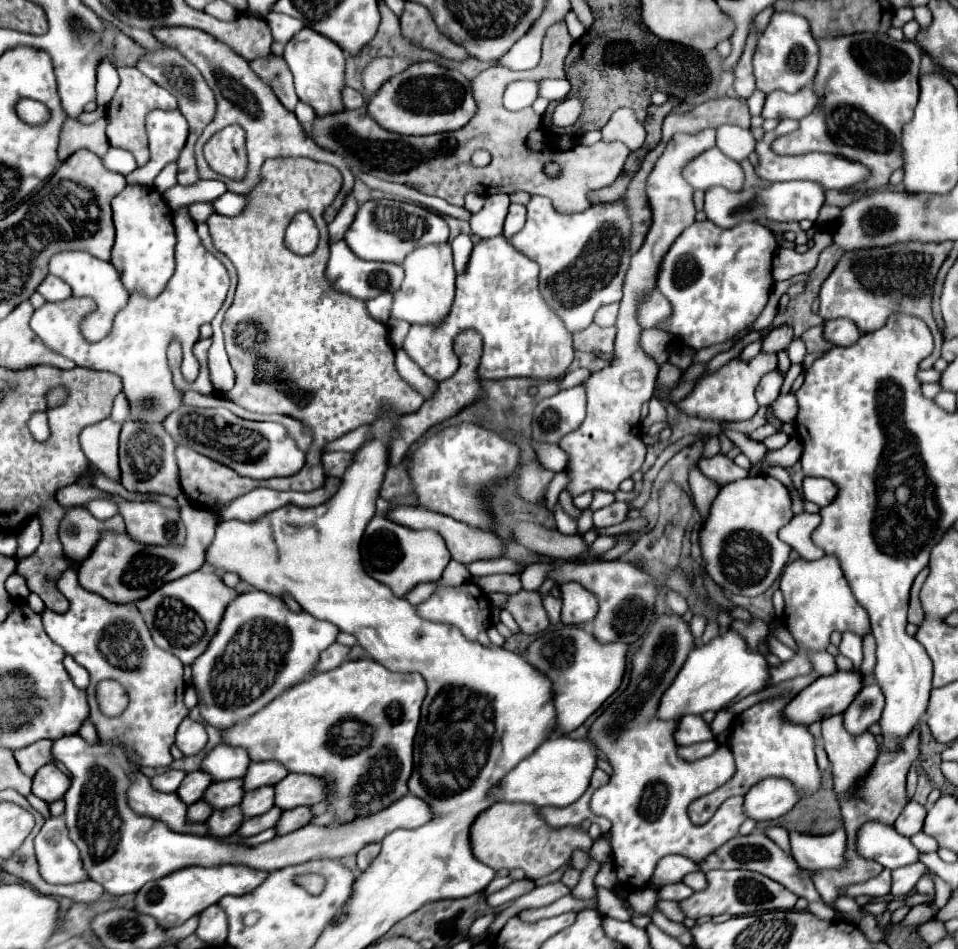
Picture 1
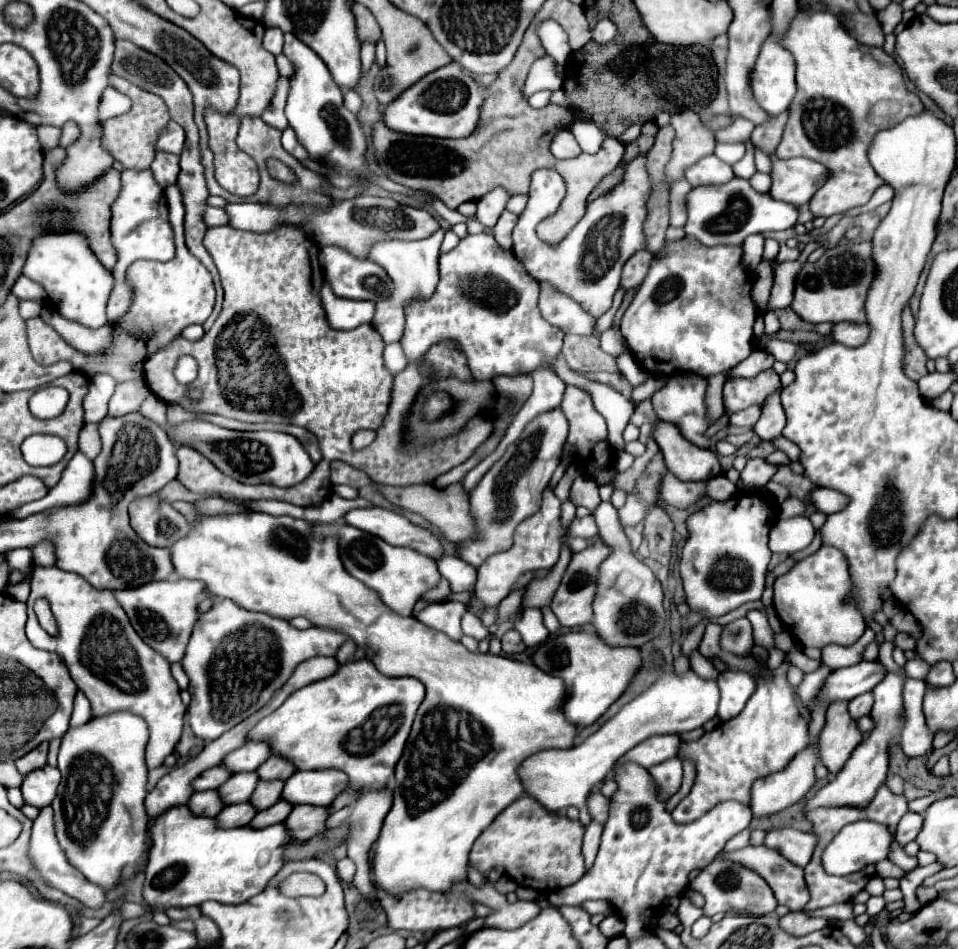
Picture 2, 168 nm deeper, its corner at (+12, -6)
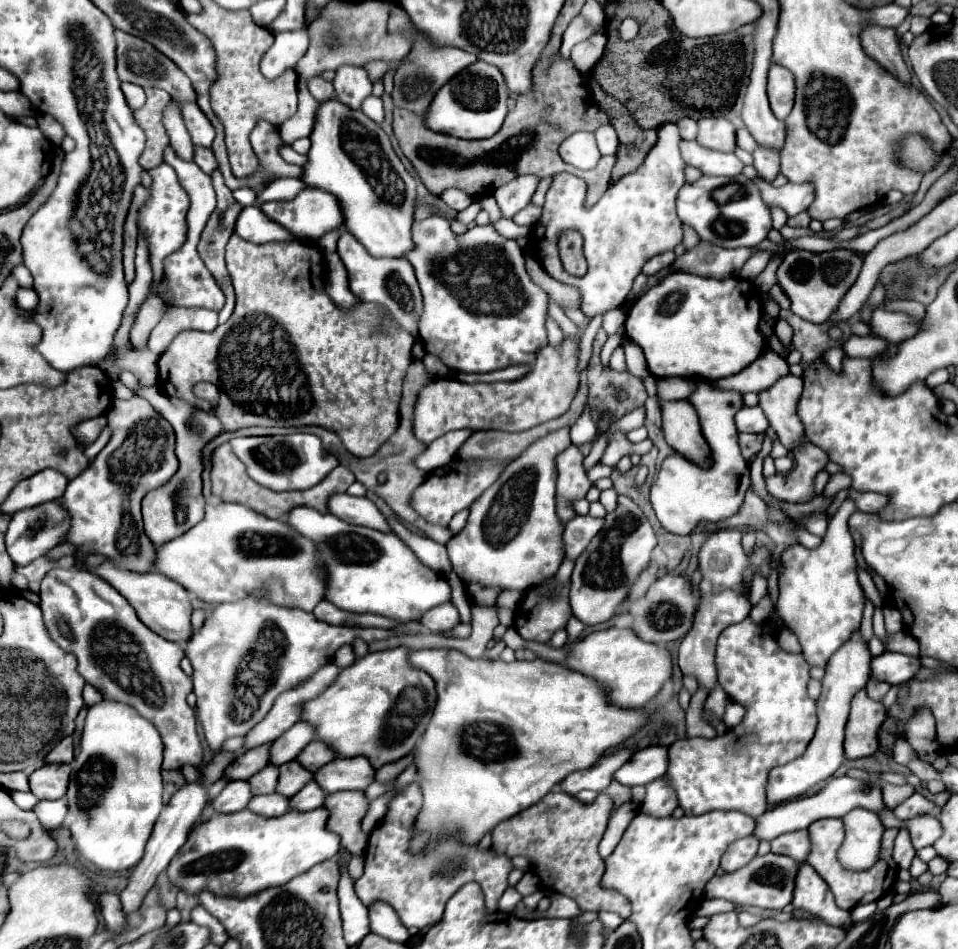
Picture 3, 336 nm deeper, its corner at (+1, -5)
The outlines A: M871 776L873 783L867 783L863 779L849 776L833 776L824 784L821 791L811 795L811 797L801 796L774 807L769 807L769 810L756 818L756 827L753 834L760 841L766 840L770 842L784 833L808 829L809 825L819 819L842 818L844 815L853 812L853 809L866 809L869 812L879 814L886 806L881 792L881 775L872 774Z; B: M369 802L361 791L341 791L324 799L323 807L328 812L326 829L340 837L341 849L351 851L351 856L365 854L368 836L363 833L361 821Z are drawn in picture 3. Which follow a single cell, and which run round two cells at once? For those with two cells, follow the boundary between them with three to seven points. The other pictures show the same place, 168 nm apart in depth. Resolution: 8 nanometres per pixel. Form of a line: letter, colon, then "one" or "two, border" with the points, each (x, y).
A: one
B: one

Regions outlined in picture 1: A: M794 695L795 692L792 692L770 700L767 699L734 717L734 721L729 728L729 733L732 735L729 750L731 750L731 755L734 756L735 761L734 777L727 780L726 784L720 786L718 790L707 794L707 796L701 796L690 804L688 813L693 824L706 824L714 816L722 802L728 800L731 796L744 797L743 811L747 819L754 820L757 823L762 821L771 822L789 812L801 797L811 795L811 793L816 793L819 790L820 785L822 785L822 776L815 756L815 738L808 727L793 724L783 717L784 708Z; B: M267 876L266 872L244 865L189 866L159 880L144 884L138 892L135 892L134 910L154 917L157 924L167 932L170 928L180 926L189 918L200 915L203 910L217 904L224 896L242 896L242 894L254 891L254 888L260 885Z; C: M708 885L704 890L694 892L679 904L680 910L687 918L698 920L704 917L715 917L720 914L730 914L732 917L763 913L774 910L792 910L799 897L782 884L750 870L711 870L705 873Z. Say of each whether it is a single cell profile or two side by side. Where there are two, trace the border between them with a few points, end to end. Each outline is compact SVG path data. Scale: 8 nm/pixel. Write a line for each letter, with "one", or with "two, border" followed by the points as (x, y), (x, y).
A: two, border (742, 796), (758, 781), (770, 776), (787, 779), (801, 796)
B: one
C: one

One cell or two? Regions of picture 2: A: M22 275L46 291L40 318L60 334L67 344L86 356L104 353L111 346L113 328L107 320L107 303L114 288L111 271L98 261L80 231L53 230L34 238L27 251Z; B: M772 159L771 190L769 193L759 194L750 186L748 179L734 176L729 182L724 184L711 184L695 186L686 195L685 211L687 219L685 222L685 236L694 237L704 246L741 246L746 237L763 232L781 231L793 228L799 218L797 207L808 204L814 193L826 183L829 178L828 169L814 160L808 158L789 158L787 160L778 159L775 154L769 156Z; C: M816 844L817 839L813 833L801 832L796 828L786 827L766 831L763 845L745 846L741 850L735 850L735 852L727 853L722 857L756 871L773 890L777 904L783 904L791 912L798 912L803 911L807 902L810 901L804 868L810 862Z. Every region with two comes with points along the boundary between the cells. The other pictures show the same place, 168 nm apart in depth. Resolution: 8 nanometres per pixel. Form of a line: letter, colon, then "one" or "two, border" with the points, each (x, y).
A: two, border (44, 306), (50, 307), (64, 318), (78, 322), (85, 327), (96, 328), (107, 324)
B: two, border (769, 192), (775, 199), (786, 201), (796, 207)
C: two, border (763, 845), (775, 849), (803, 869)

